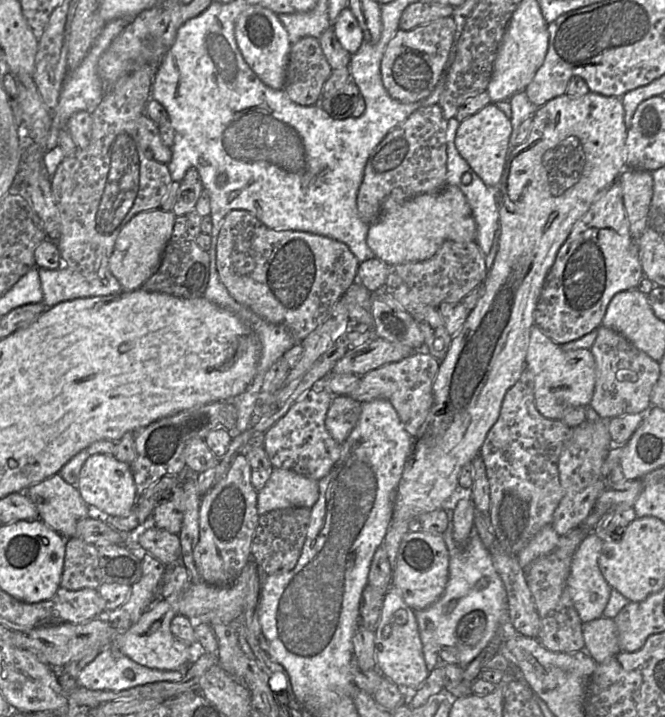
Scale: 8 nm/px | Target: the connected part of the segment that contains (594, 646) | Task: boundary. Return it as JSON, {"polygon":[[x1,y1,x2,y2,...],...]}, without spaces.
{"polygon":[[602,616,583,624,583,637,584,650,597,664,604,663,621,652,613,619]]}

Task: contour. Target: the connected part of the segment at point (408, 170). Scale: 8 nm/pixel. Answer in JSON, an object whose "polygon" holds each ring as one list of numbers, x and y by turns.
{"polygon":[[438,104,422,107,391,129,374,148,366,162,356,199,359,217,365,224,378,220,386,197,402,201,439,192,447,185,447,124]]}

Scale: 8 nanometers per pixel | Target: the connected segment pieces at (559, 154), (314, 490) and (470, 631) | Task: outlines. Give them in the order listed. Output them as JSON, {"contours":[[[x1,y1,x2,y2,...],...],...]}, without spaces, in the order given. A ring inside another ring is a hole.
{"contours":[[[591,91,583,96,570,96,565,93,539,107,532,116,532,120,533,123,528,138,509,152,503,175,498,185,500,215,499,249,494,263,484,281,485,292,477,302,475,308,470,312,459,332,453,336,450,348,445,358,440,362,439,371,433,383,433,405,425,421,413,437,412,446,404,466,402,477,396,489,392,520,417,521,421,514,442,508,443,503,451,496,459,496,458,478,462,467,468,462,472,462,475,457,479,455,488,432,499,418,507,391,516,384,526,369,526,355,530,341,530,331,535,324,535,308,547,274,553,266,561,246,567,240,576,222,587,212,598,197,617,181,622,171,626,168,625,141,628,128,625,124,625,112,621,98,604,96]],[[274,468,262,490,258,492,259,515,292,507,312,508,319,498,318,481,293,470]],[[451,508,445,510,448,515,448,526,442,536,446,542,449,552,448,582,444,593,433,605,424,610,415,611,419,626,420,639,423,646,423,654,429,673,441,664,440,652,444,647,456,648,459,654,458,665,465,668,487,647,499,625,504,624,504,642,506,639,514,636,517,633,509,619,507,592,500,575,494,567,492,554,481,542,481,539,474,526,471,530,467,545,464,548,460,548,453,538,454,510],[481,578,488,579,486,587,483,589,475,589,474,585],[451,601,456,601,456,606,451,613,448,613,447,607]]]}

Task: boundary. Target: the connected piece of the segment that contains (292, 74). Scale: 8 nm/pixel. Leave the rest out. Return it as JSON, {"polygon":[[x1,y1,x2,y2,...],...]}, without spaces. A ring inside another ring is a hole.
{"polygon":[[304,37,291,46,284,91,296,104,317,105,332,70,319,39]]}

